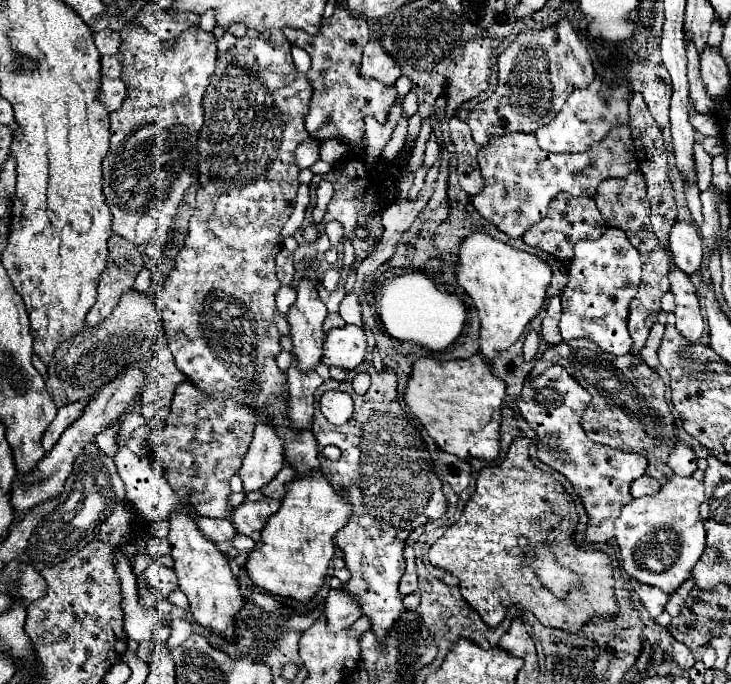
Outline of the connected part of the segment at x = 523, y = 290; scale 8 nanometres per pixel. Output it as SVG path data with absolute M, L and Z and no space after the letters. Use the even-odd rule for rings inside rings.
M474 233L462 241L458 285L472 297L478 309L478 317L482 321L480 353L484 357L492 361L520 339L526 325L540 313L550 281L552 267L546 261L508 247L488 233Z

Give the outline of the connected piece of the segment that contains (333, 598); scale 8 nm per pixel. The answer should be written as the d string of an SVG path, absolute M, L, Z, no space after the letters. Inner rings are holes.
M330 589L324 607L330 631L348 629L362 615L362 605L354 595L346 595L342 589Z

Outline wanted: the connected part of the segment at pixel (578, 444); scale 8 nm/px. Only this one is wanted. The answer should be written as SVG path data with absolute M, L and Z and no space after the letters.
M552 365L536 377L528 377L518 397L522 417L538 433L538 459L552 469L560 471L574 485L588 511L588 533L590 543L610 541L614 537L614 521L618 511L632 501L630 485L634 479L644 475L646 457L638 453L624 453L612 447L594 443L582 431L582 413L588 407L592 395L584 391L560 365Z

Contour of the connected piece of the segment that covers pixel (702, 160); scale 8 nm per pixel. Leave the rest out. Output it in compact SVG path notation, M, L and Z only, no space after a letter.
M694 143L694 161L696 161L696 173L698 173L698 189L706 191L710 189L712 181L712 157L704 151L700 143Z

